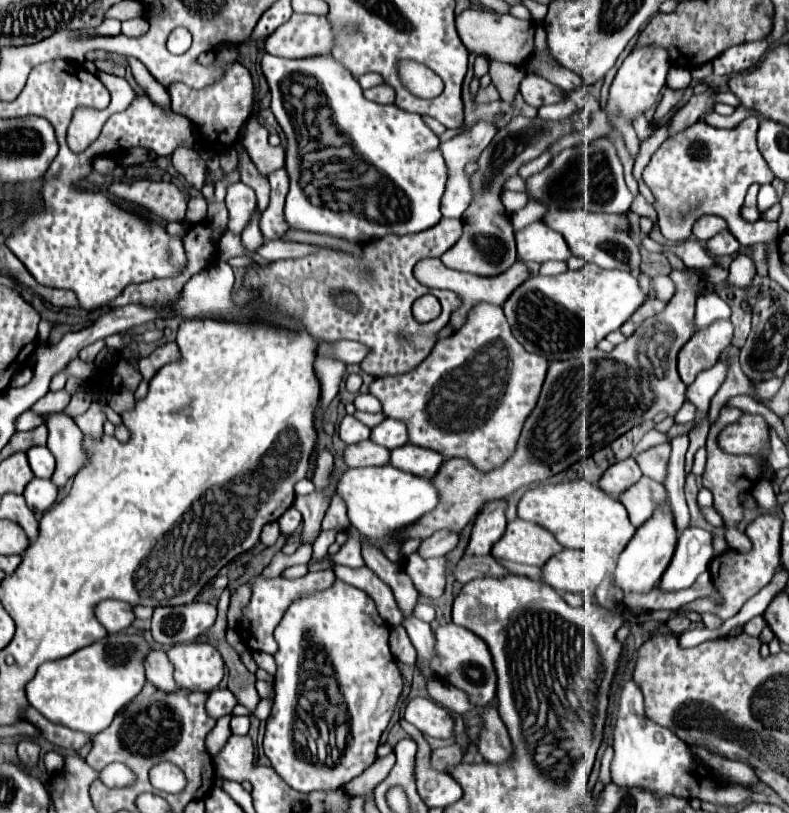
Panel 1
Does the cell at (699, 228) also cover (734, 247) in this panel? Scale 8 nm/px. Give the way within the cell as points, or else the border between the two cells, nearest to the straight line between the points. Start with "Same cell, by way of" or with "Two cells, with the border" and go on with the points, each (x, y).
Two cells, with the border (705, 242), (708, 241), (708, 239), (715, 237), (718, 233), (720, 233), (720, 231), (723, 231), (724, 229), (728, 228)

